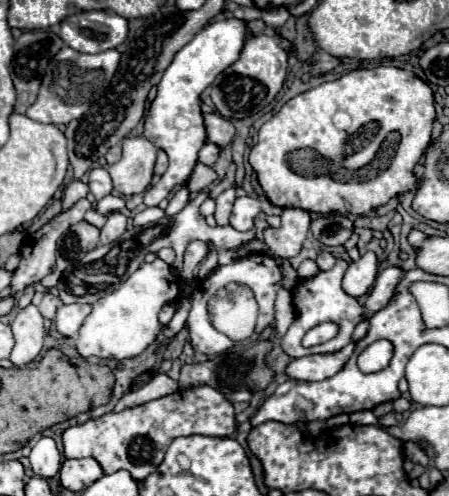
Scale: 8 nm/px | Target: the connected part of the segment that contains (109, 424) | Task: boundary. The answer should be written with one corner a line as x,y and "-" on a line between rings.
191,386
157,400
149,400
141,406
127,408
119,414
105,414
77,426
69,426
63,432
63,448
65,458
95,458
105,474
127,470
133,480
143,480
163,462
169,444
177,436
233,436
235,430
233,404
215,388

